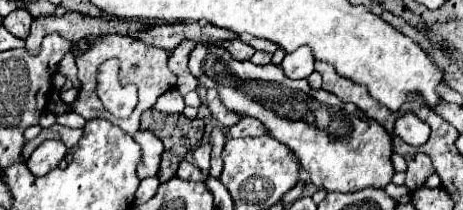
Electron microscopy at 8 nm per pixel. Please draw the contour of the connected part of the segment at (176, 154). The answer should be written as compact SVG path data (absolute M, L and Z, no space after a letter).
M152 110L152 128L164 144L158 178L160 182L166 182L168 178L176 176L178 164L200 142L204 134L204 122L200 118L190 120L184 114L164 114Z

